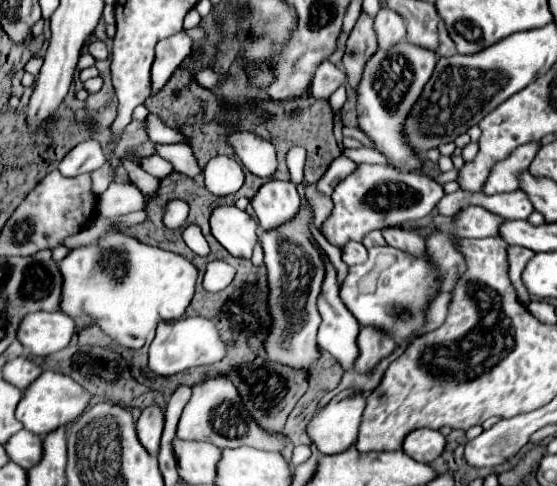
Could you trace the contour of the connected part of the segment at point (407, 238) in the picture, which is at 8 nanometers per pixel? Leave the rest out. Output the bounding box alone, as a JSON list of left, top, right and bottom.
[382,226,426,256]

